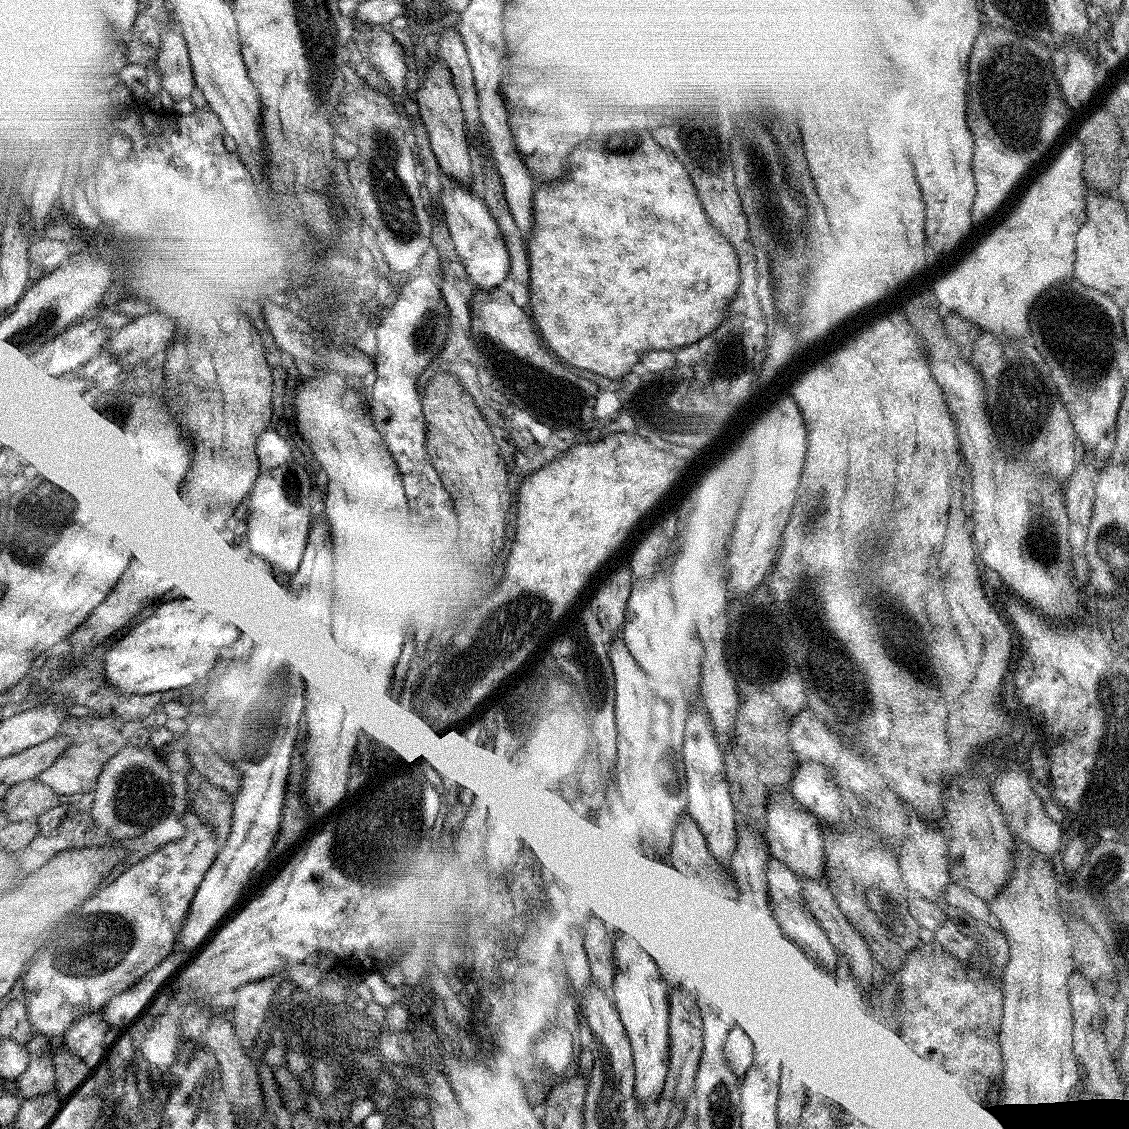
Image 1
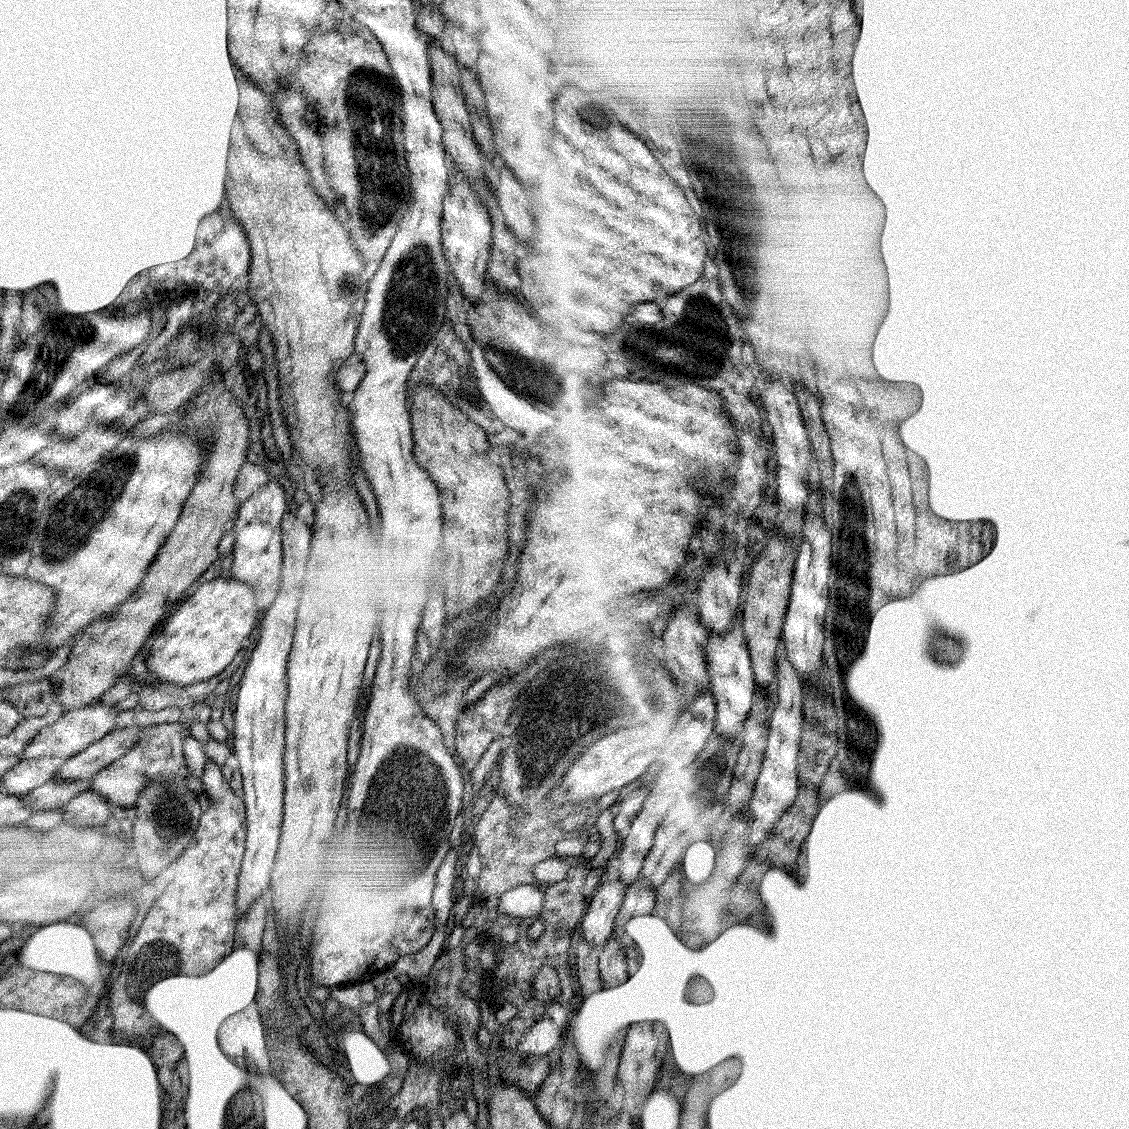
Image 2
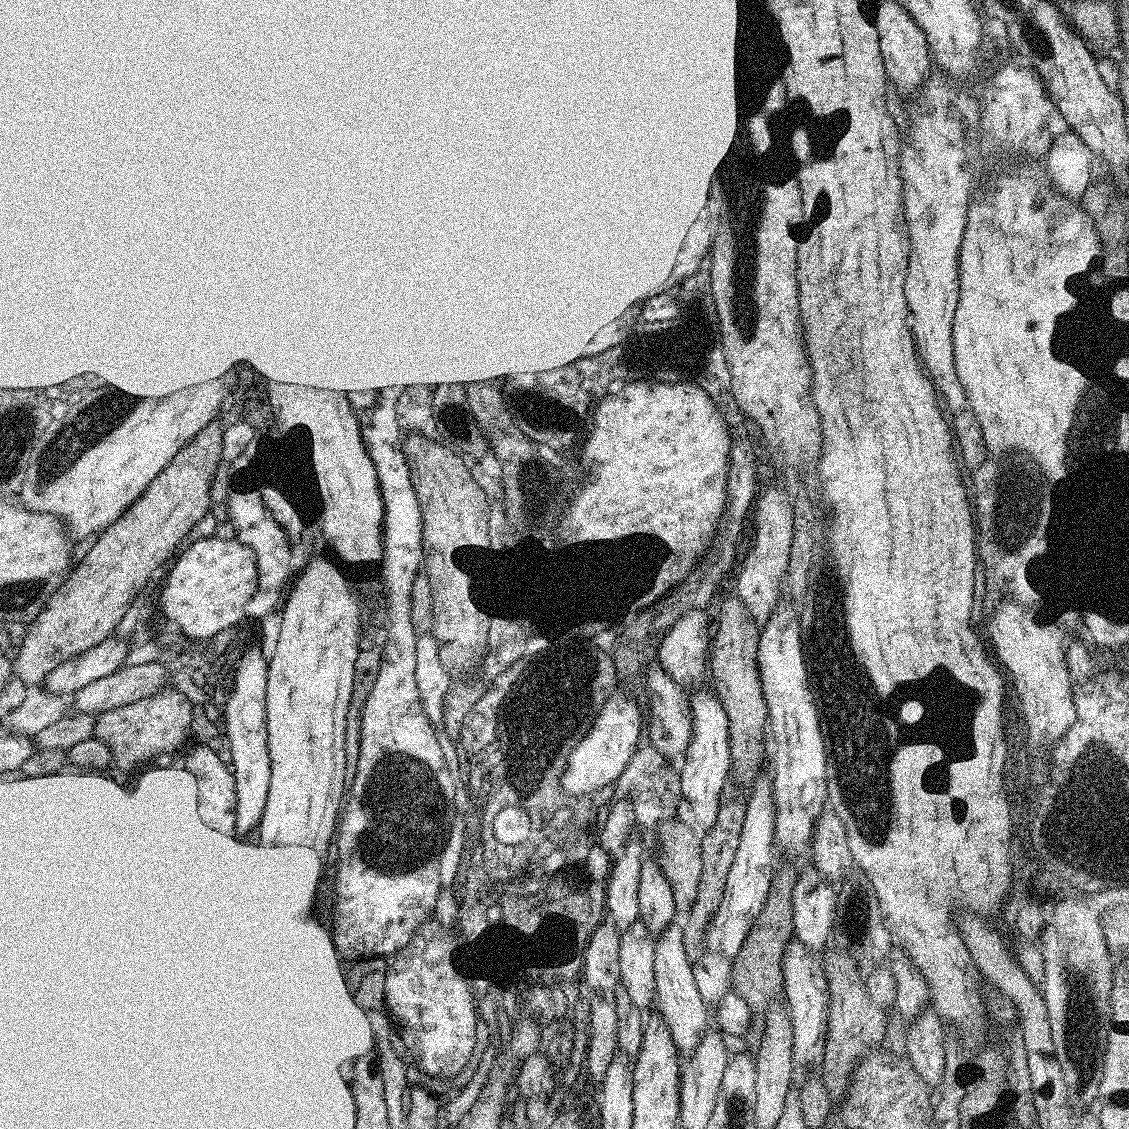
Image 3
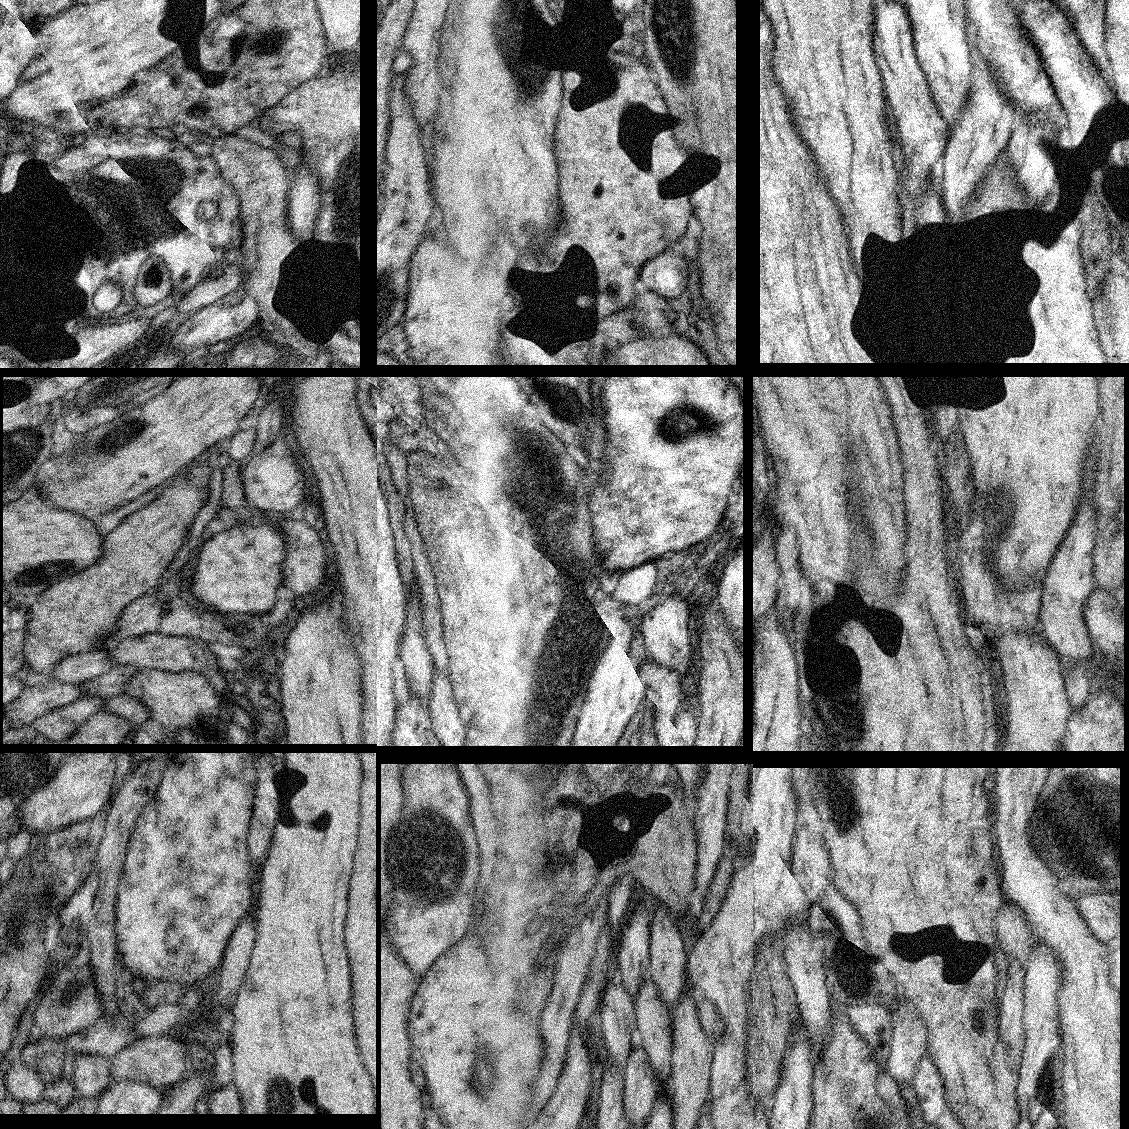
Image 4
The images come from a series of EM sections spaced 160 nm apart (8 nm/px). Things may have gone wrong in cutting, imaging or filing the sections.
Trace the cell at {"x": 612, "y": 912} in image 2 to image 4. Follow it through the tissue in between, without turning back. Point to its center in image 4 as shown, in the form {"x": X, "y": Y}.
{"x": 618, "y": 1019}

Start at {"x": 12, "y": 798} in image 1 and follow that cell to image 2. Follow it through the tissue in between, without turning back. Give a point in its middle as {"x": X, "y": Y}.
{"x": 90, "y": 812}

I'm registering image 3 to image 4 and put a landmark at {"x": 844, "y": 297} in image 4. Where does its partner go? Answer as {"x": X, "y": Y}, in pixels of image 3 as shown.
{"x": 843, "y": 328}

